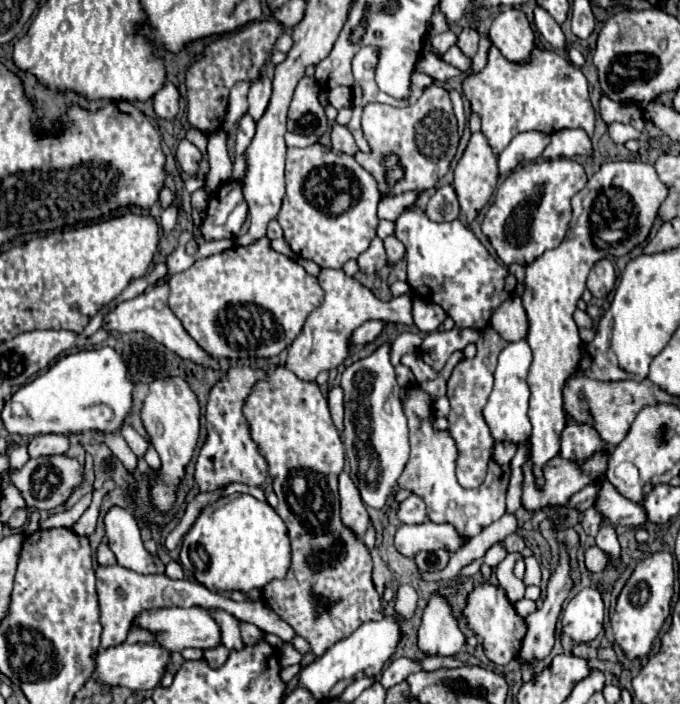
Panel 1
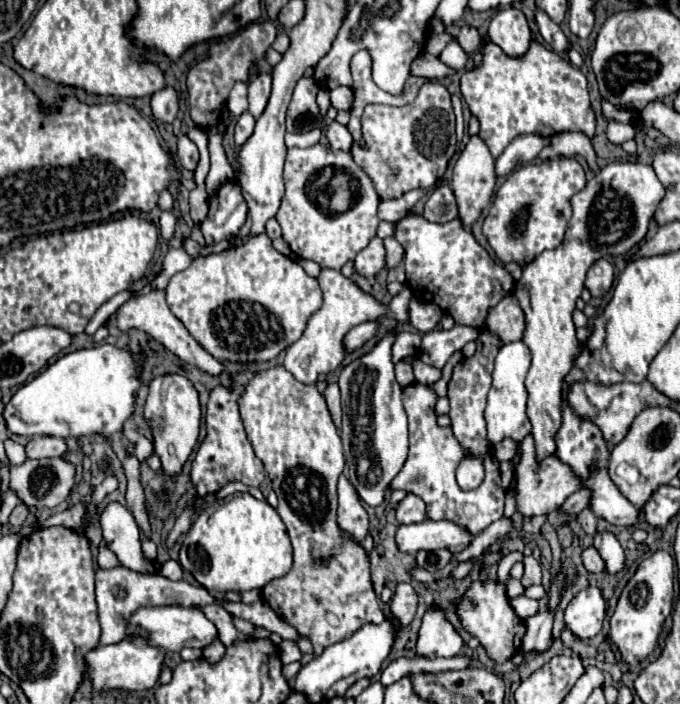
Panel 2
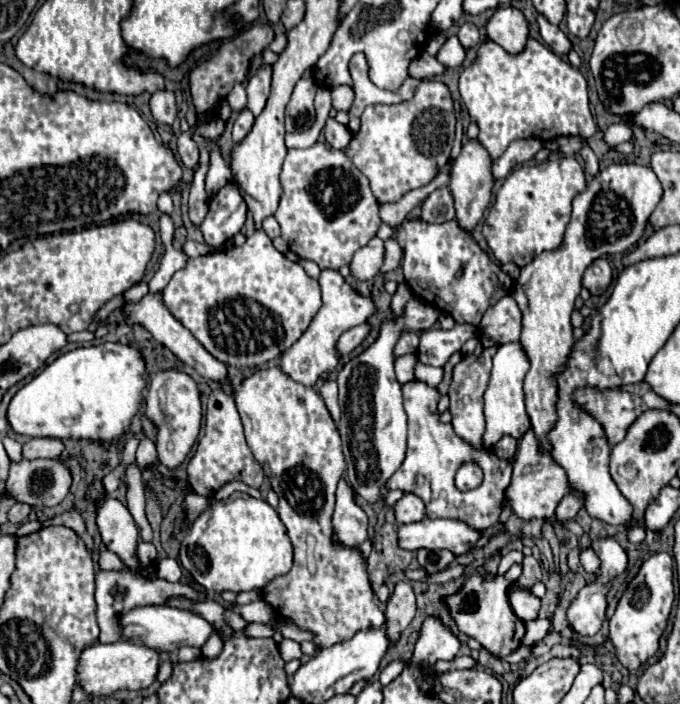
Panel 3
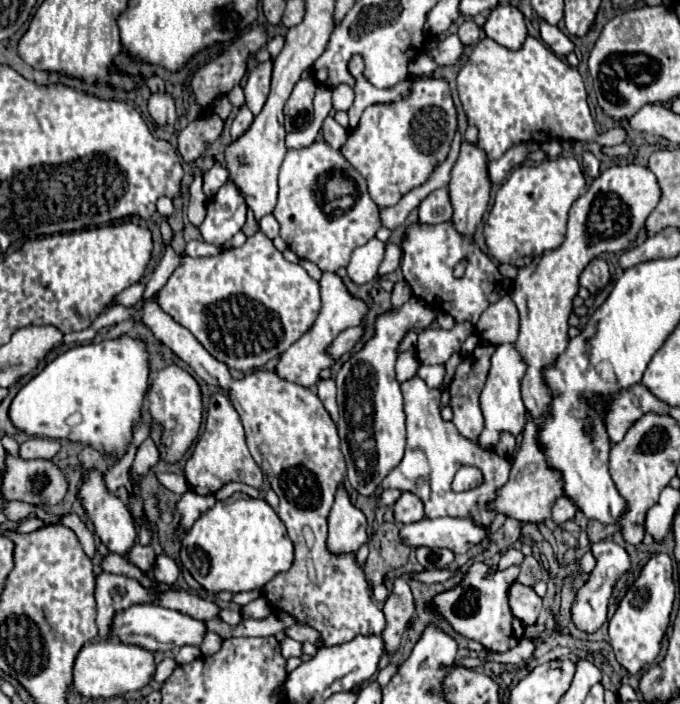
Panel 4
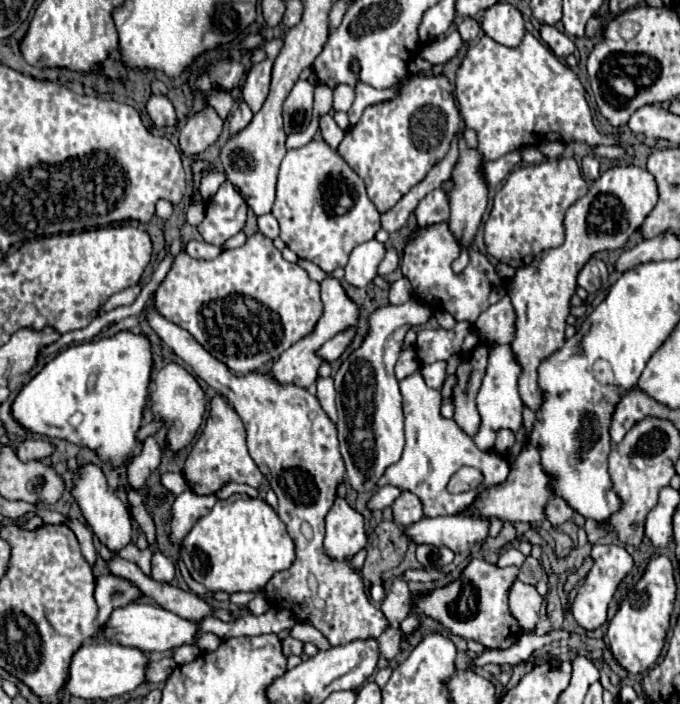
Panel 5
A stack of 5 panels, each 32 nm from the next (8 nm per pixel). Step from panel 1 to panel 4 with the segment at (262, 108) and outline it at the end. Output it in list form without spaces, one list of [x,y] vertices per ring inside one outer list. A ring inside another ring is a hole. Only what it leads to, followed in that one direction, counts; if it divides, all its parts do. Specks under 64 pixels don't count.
[[[272,60],[258,64],[246,80],[244,86],[244,98],[246,98],[246,106],[258,114],[260,108],[264,106],[268,92],[270,92],[270,74],[272,74]]]

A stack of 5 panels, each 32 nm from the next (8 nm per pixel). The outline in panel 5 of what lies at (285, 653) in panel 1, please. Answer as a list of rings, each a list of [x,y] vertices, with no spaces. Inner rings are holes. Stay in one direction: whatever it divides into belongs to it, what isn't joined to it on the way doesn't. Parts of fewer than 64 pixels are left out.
[[[288,636],[284,642],[282,642],[282,646],[284,646],[284,654],[286,656],[290,656],[290,654],[296,654],[296,656],[300,656],[302,654],[302,642],[300,640],[296,640],[296,638],[292,638],[292,636]]]

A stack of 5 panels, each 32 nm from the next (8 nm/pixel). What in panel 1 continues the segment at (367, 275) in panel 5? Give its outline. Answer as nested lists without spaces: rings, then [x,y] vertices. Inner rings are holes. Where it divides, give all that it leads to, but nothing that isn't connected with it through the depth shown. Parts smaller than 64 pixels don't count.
[[[374,238],[370,248],[364,250],[358,256],[358,268],[364,274],[374,274],[378,272],[382,266],[386,266],[386,252],[384,252],[384,244],[380,238]]]

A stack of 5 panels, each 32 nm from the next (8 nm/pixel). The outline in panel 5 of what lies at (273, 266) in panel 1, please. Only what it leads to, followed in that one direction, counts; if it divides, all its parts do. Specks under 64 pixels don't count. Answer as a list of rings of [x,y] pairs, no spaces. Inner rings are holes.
[[[260,232],[248,238],[242,248],[222,250],[214,260],[196,260],[184,250],[176,254],[170,272],[154,292],[154,306],[166,320],[188,330],[194,340],[202,344],[216,360],[240,374],[254,372],[268,360],[276,360],[292,344],[312,334],[322,316],[320,284],[310,280],[306,270],[298,264],[286,262],[272,240]]]

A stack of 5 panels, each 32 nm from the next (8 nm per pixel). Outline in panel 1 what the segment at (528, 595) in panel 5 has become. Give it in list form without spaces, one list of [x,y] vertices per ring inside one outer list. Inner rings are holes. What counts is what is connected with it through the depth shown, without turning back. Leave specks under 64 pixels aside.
[[[523,598],[520,602],[514,602],[514,608],[522,618],[526,618],[528,614],[537,610],[537,604],[533,600]]]

